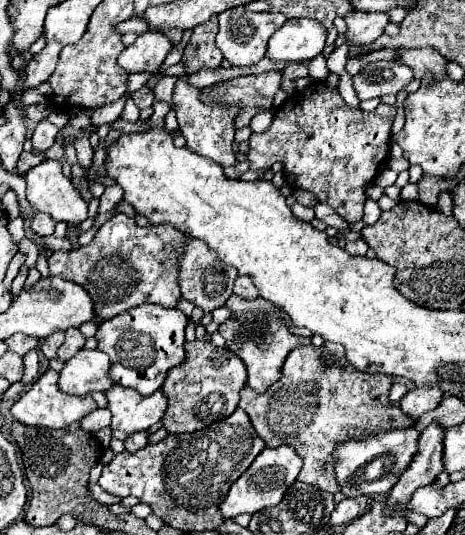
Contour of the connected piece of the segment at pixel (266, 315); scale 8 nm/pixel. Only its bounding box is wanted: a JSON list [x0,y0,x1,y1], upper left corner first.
[219,312,311,392]

